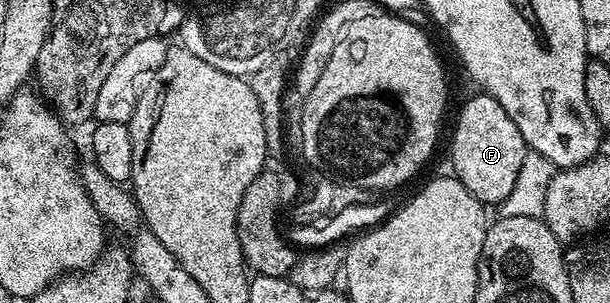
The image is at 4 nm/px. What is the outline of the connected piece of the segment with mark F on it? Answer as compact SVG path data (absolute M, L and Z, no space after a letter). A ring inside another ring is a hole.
M480 92L472 99L464 101L459 107L459 119L455 122L455 131L451 134L451 166L454 177L459 179L465 188L478 202L484 204L501 204L509 192L513 192L513 184L517 184L517 172L521 172L521 164L527 161L528 149L521 132L517 132L517 124L493 100L493 96Z

